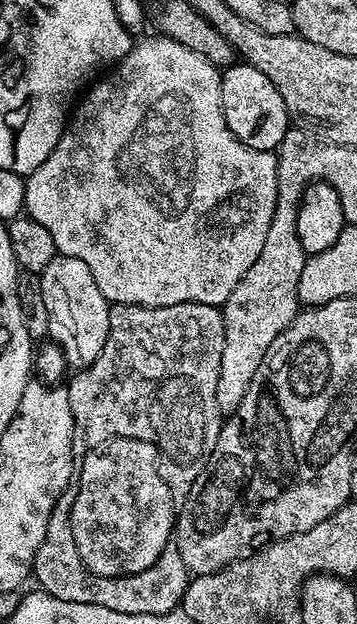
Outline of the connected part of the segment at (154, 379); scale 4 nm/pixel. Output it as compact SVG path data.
M114 304L110 307L111 326L107 339L104 341L103 350L92 361L90 367L79 369L74 374L75 378L69 379L66 391L68 392L68 404L72 408L72 420L74 421L74 452L75 455L83 456L99 447L100 444L109 442L119 436L143 438L150 441L158 449L159 474L164 483L171 490L171 496L175 503L181 504L192 492L192 484L196 484L196 476L204 472L204 464L212 456L216 448L218 434L222 431L224 415L216 404L216 380L220 380L220 356L224 356L224 320L221 309L208 304L168 304L167 306L129 306L128 304Z

